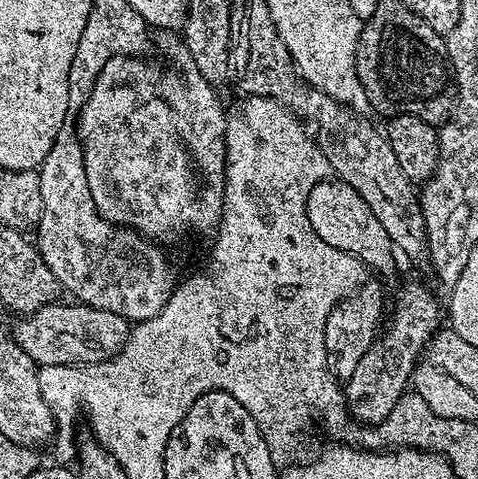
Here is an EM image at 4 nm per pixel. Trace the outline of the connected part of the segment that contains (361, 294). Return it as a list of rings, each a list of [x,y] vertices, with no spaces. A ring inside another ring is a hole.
[[[365,279],[355,292],[333,306],[324,327],[324,362],[327,371],[340,382],[347,382],[352,377],[362,354],[366,354],[366,350],[370,350],[370,346],[378,338],[378,327],[382,322],[380,314],[383,310],[385,313],[386,304],[384,308],[384,296],[380,293],[381,281],[371,279]]]

